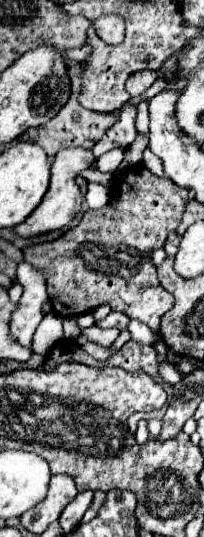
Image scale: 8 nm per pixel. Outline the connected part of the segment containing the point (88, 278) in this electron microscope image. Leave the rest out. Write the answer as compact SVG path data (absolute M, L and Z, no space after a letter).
M132 168L126 174L116 176L112 182L112 192L112 198L116 202L114 208L106 206L102 210L88 210L74 230L68 230L58 240L26 248L24 258L46 276L48 296L58 316L72 318L92 312L102 304L110 304L112 310L118 310L128 318L138 318L140 322L144 322L156 334L156 340L162 340L160 318L170 310L170 306L174 306L174 296L160 286L156 278L156 266L152 264L150 254L152 250L162 248L168 234L176 232L176 228L180 226L188 194L184 188L176 186L174 182L168 182L168 178L158 178L146 168Z

